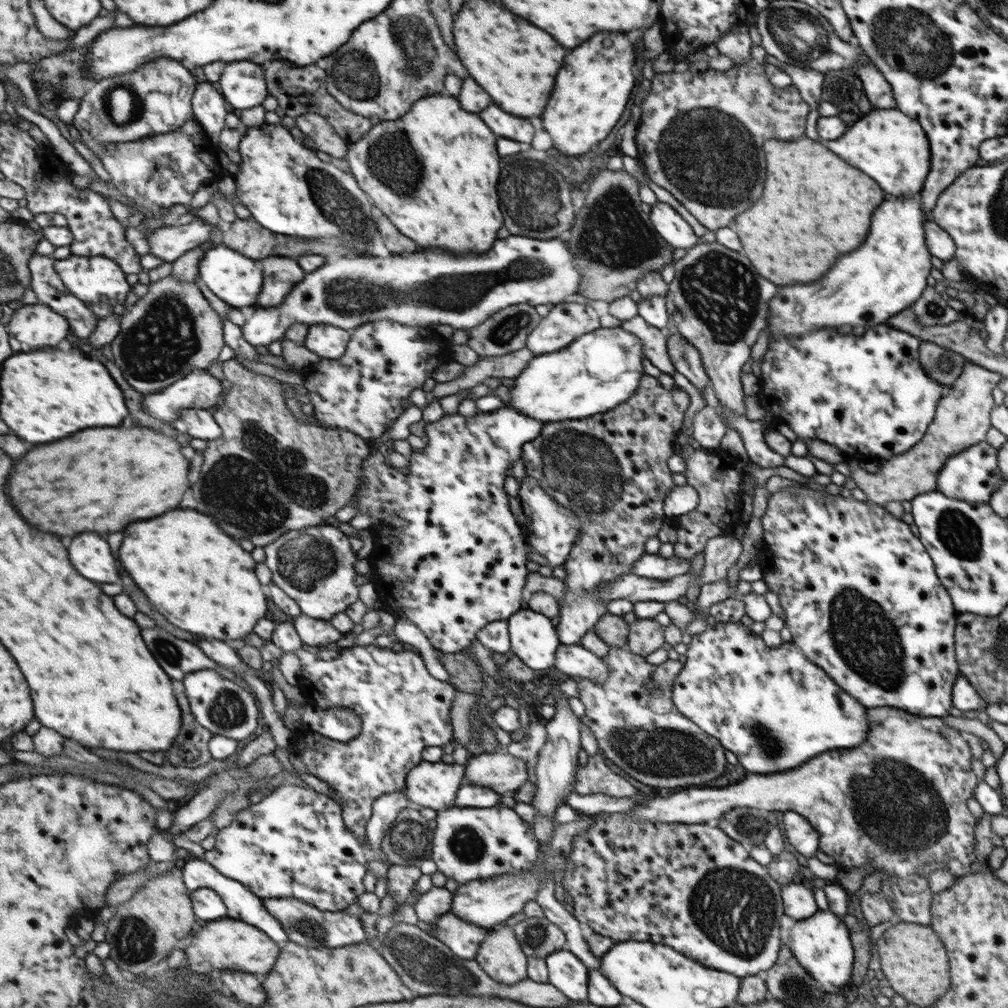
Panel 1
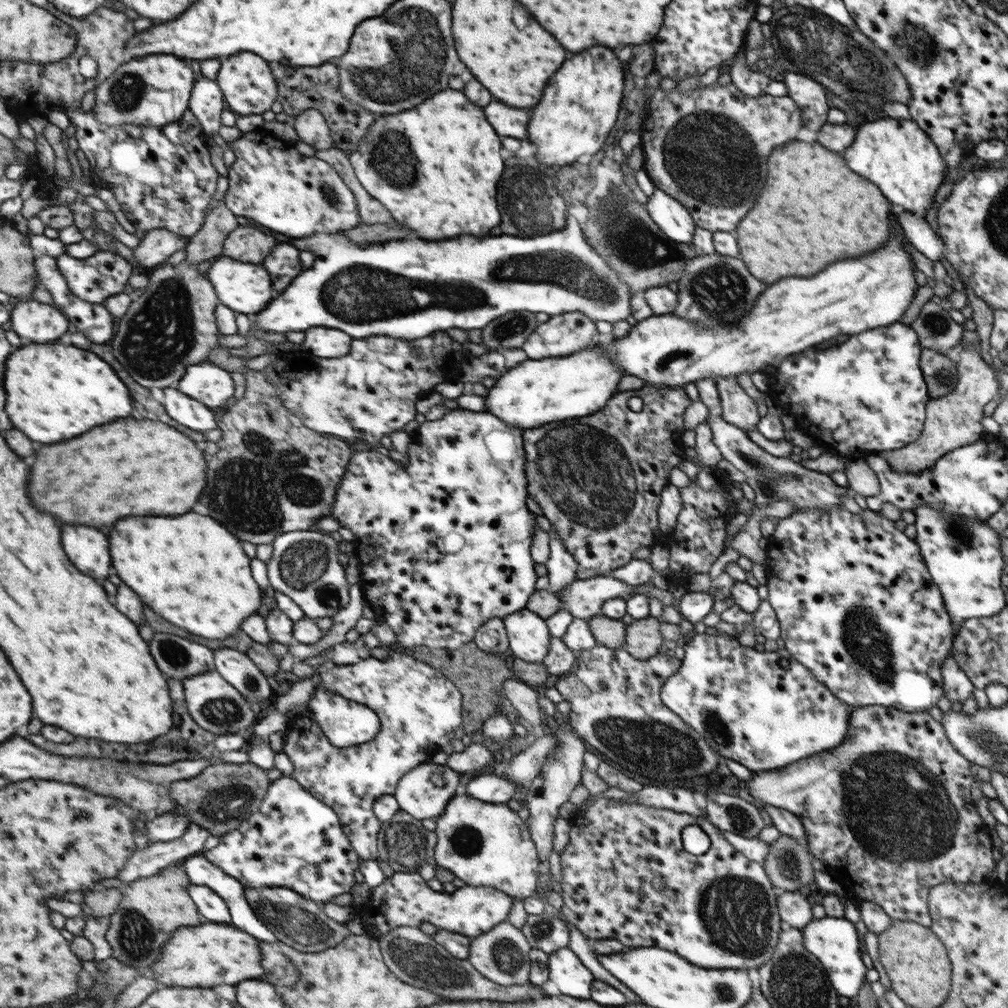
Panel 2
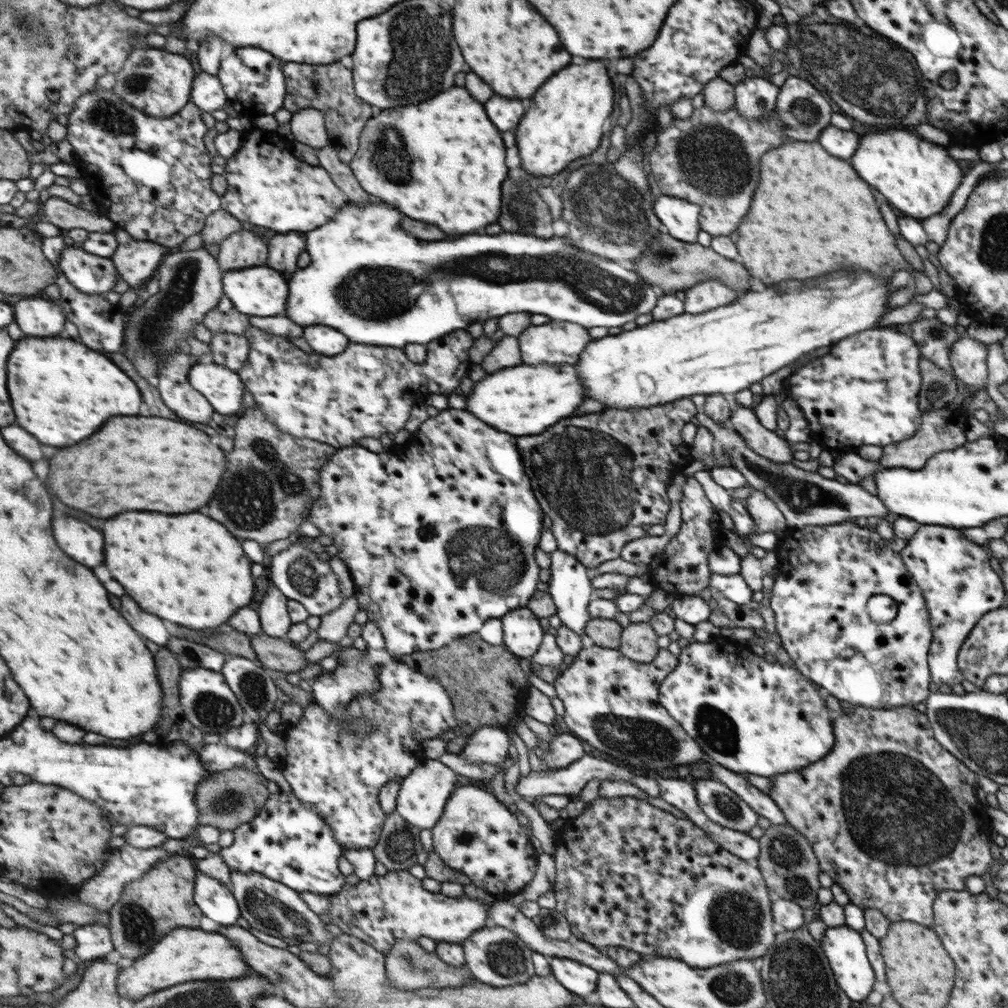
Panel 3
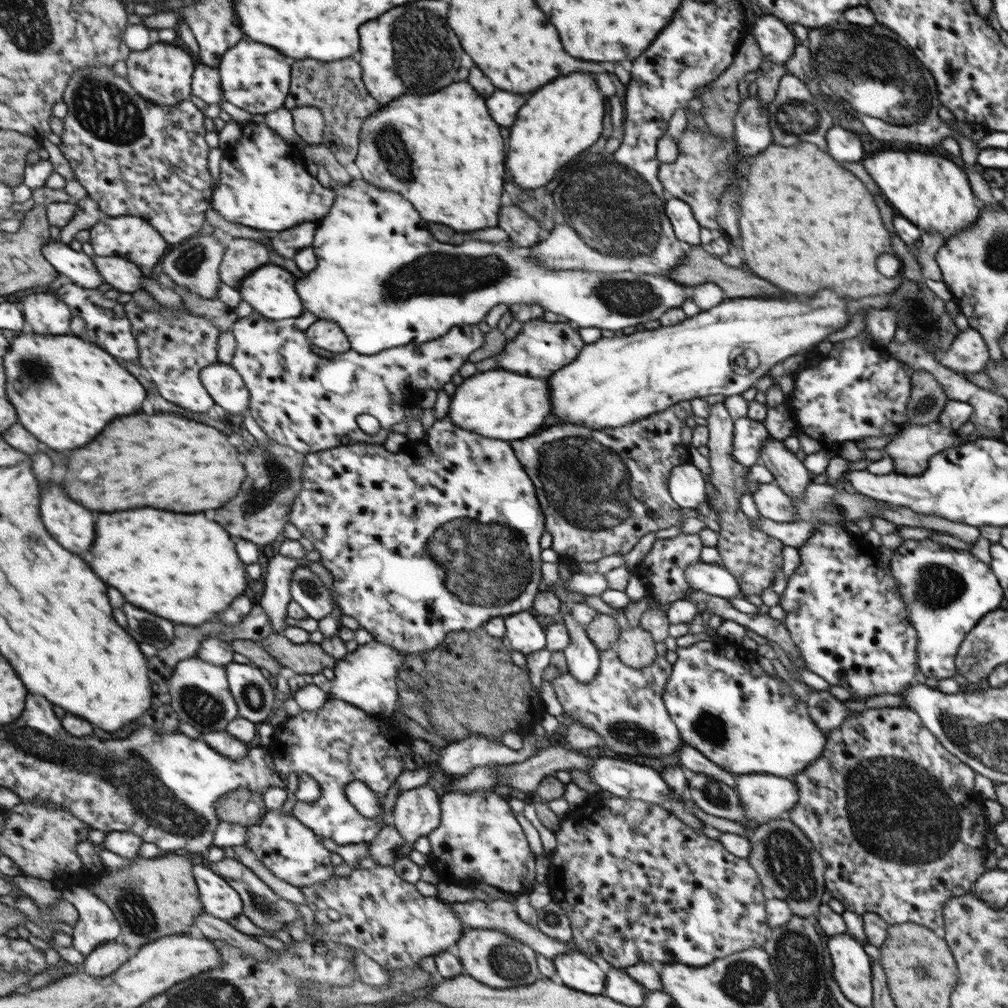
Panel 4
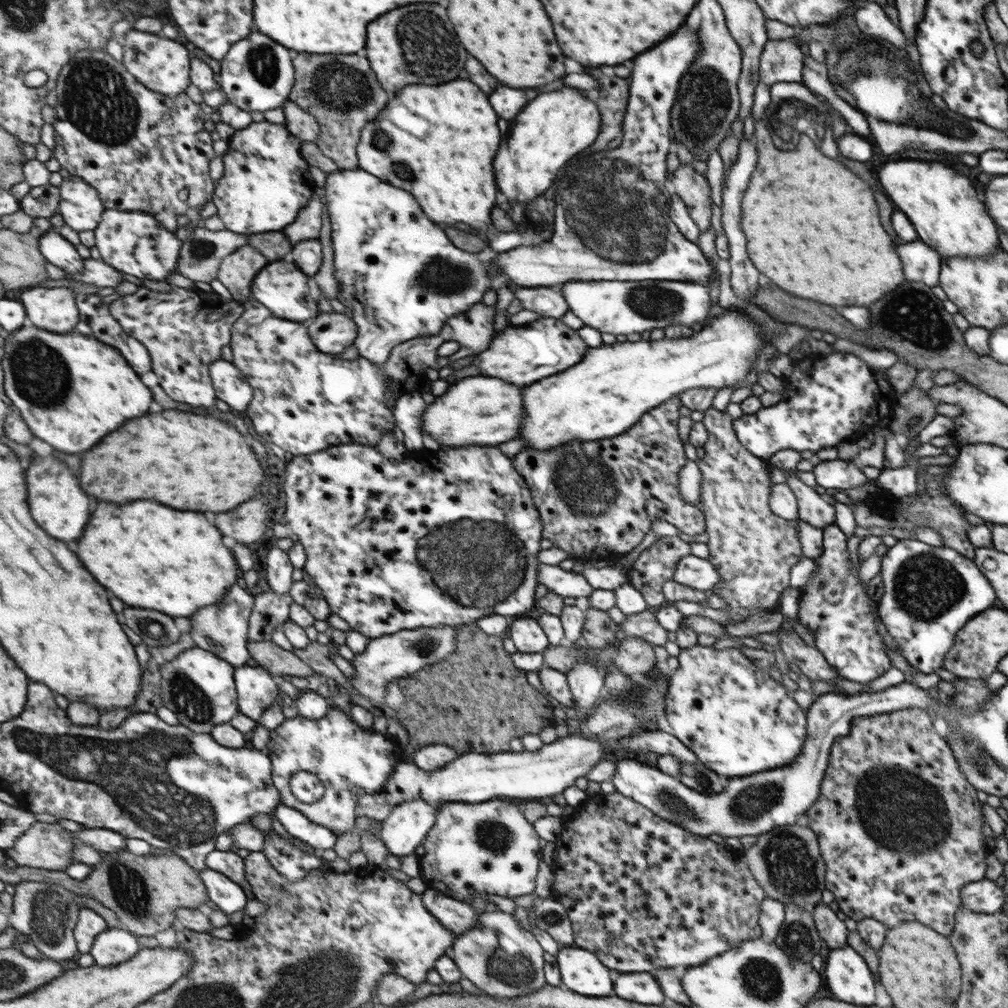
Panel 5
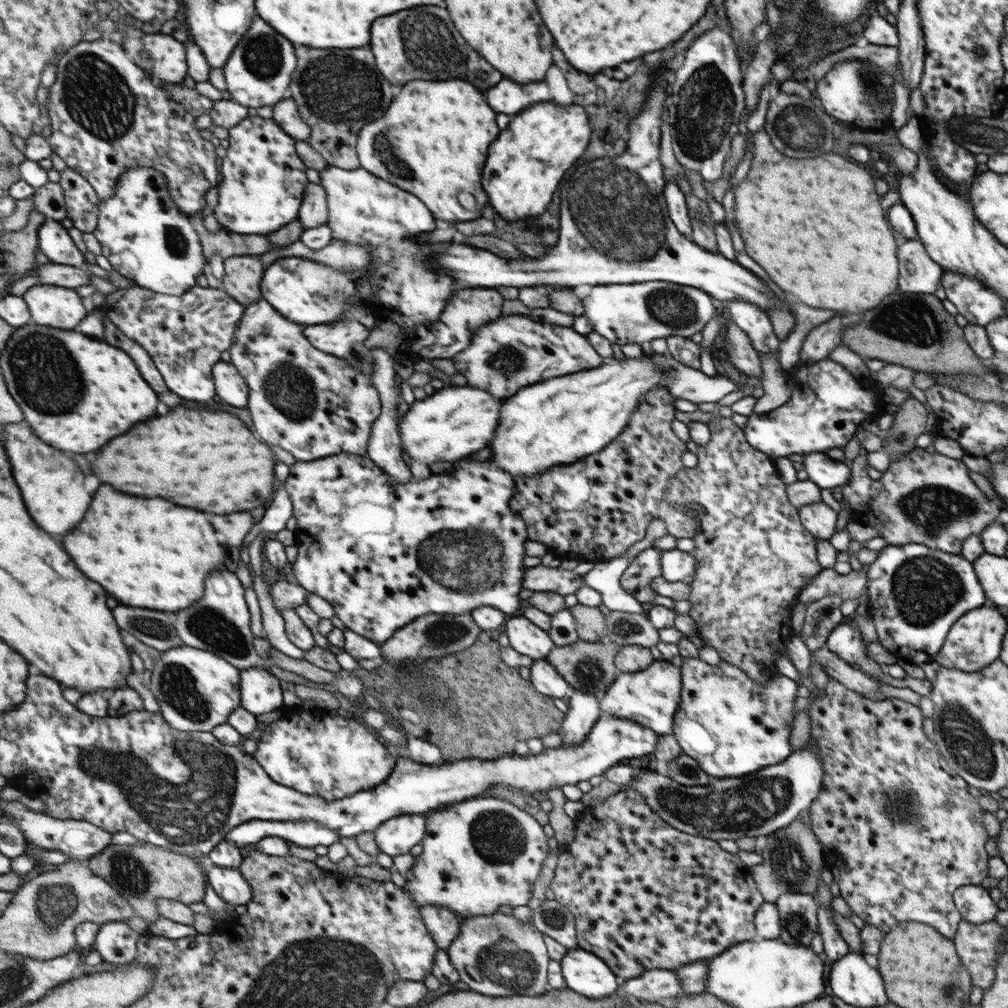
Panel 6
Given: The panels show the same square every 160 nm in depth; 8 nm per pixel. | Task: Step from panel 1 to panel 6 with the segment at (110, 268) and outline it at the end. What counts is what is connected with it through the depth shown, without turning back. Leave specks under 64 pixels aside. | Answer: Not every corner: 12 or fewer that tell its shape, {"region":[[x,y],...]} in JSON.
{"region":[[47,219],[39,248],[50,261],[83,267],[69,224]]}

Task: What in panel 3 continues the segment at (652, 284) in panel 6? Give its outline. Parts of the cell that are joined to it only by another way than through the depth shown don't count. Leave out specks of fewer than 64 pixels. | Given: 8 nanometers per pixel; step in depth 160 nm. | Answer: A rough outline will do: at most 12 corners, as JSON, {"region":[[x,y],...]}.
{"region":[[349,202],[284,315],[401,349],[530,312],[631,326],[635,270],[557,237],[411,238]]}

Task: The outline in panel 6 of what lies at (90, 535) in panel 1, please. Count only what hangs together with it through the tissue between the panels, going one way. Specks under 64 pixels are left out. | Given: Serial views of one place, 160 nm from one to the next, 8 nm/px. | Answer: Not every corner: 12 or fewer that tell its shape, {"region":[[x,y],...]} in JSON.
{"region":[[25,421],[4,446],[31,516],[69,534],[93,496],[85,474]]}

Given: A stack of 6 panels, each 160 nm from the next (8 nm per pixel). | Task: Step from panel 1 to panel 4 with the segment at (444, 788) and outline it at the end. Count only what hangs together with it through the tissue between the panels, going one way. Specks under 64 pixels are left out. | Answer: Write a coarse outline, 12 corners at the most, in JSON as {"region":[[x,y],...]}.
{"region":[[445,777],[397,795],[393,824],[405,842],[428,835],[440,821]]}

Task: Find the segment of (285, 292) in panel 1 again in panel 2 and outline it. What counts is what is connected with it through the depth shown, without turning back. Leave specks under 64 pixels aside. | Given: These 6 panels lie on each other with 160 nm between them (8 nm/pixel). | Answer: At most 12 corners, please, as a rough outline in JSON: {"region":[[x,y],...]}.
{"region":[[279,242],[263,262],[281,294],[301,270],[299,248]]}

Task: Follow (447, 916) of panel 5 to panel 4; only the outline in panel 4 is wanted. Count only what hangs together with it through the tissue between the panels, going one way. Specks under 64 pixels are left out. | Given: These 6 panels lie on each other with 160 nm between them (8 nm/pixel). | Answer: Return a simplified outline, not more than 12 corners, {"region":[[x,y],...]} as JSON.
{"region":[[501,899],[446,903],[463,930],[500,930],[551,959],[579,951],[525,924]]}

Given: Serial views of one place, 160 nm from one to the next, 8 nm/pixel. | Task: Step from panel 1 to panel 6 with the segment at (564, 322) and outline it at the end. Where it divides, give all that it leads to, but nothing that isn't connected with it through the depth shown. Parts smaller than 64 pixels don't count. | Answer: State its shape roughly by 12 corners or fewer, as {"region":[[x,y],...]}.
{"region":[[483,323],[455,372],[495,398],[597,368],[571,327]]}

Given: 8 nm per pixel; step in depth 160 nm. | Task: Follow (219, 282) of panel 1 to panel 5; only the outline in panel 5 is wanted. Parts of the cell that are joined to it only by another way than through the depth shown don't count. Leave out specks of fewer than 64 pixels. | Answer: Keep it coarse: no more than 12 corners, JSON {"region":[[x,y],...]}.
{"region":[[269,262],[252,298],[279,318],[320,313],[309,275],[295,262]]}

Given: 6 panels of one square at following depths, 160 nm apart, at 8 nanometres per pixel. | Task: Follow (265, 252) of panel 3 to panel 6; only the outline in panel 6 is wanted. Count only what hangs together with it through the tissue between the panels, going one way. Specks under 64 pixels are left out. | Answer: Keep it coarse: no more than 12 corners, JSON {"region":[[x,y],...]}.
{"region":[[259,256],[225,261],[223,288],[246,307],[263,298]]}

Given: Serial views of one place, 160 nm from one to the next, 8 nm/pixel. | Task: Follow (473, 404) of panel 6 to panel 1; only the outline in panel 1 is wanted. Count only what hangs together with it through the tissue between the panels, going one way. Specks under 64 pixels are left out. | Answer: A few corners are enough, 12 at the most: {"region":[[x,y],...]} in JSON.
{"region":[[597,328],[533,356],[510,406],[543,423],[606,413],[641,384],[641,341]]}

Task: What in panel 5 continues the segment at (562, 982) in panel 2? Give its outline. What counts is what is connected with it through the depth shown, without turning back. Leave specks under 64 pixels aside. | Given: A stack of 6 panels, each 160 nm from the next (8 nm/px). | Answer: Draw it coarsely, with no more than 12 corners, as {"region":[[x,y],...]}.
{"region":[[562,946],[561,982],[587,996],[613,992],[609,970],[591,951]]}

